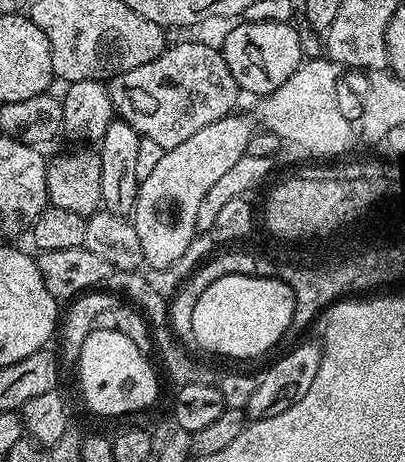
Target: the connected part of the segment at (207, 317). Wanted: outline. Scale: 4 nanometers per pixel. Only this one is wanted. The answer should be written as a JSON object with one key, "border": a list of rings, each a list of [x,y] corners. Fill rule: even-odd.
{"border":[[[233,274],[217,278],[205,294],[197,298],[193,306],[193,332],[200,349],[205,353],[216,352],[219,356],[232,356],[235,360],[247,360],[267,352],[287,331],[292,331],[295,319],[295,290],[273,276],[242,276]]]}

